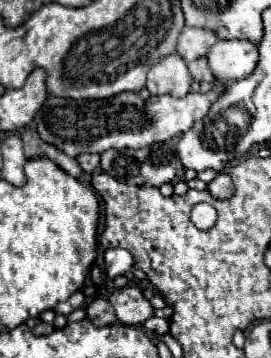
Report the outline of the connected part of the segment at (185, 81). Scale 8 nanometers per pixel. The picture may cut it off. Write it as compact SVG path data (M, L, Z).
M173 53L173 55L167 55L165 59L161 59L159 63L155 63L149 73L147 73L147 89L151 95L173 95L173 97L185 97L189 91L191 91L191 75L187 71L187 65L185 61L181 59L181 55Z

